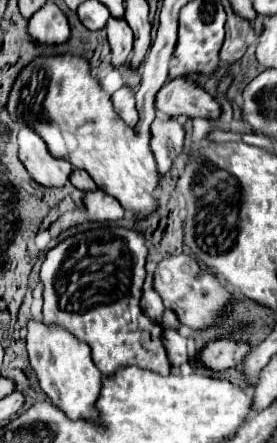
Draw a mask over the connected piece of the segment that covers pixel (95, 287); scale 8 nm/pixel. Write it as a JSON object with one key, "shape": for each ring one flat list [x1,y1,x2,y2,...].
{"shape":[[102,225,90,231,74,233,68,239,60,241,46,253,46,259,42,263,40,281,44,285,44,321,58,323,78,339,86,341,92,349,92,361,102,371,102,375,112,375,124,365,138,365,160,375,170,373,170,361,162,345,162,327,150,321,140,309,142,283,146,277,146,257,148,247,142,231]]}

